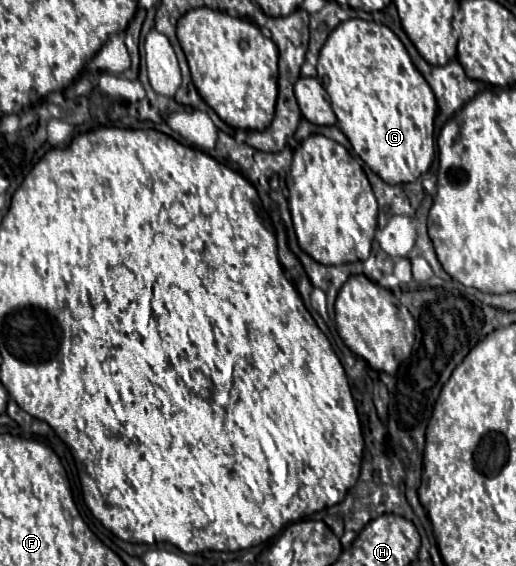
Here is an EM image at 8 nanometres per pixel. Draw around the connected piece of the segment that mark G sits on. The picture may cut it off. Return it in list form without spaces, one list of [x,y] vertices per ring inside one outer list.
[[[360,18],[338,24],[324,42],[316,68],[318,80],[332,100],[332,110],[338,118],[340,130],[372,172],[388,184],[414,182],[428,172],[434,158],[436,100],[424,76],[414,68],[404,44],[390,28]]]

